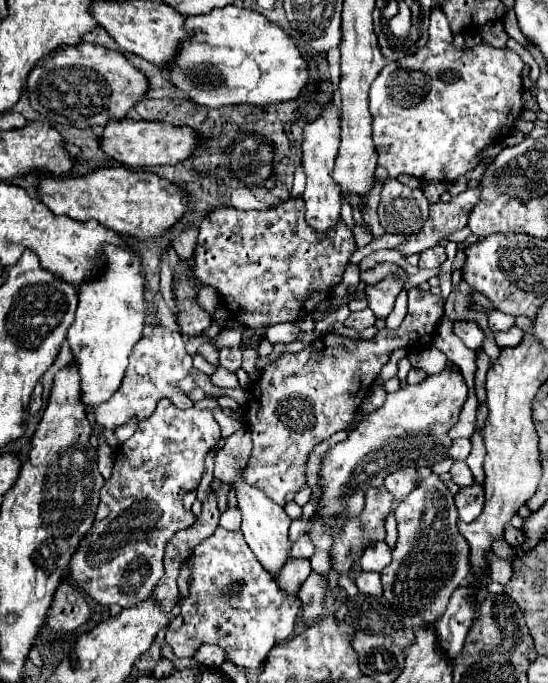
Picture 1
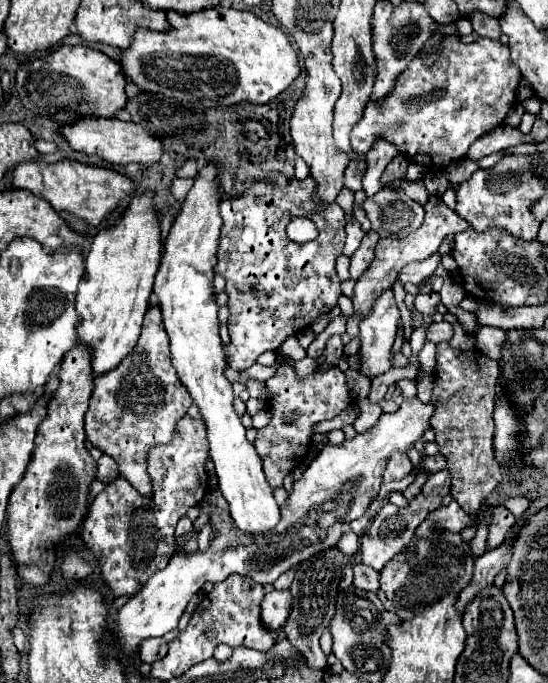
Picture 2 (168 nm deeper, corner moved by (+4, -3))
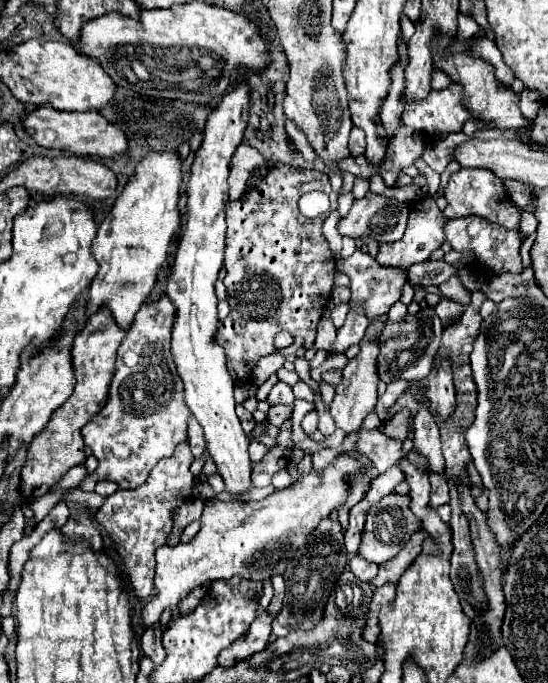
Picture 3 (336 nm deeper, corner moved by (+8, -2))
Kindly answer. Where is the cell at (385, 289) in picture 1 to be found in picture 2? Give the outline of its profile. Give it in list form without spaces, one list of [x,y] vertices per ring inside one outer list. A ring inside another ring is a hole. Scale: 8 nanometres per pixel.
[[[386,290],[370,316],[360,322],[360,374],[376,378],[392,368],[390,350],[396,338],[400,312],[394,302],[392,290]]]

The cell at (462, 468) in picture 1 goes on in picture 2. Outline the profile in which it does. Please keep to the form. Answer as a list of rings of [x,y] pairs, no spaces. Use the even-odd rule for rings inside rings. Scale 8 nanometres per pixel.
[[[444,468],[440,472],[434,472],[428,476],[426,484],[422,486],[420,494],[416,498],[412,498],[408,502],[408,506],[404,508],[398,508],[394,504],[384,504],[382,510],[370,520],[370,524],[366,526],[366,532],[360,536],[360,556],[362,556],[362,562],[372,566],[374,570],[382,570],[384,564],[388,560],[392,560],[398,552],[402,552],[412,536],[414,536],[414,530],[418,528],[418,524],[434,510],[438,510],[442,506],[442,498],[450,494],[450,472]]]

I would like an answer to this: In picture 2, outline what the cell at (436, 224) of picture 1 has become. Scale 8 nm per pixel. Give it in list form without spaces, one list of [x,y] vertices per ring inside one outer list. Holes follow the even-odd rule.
[[[430,196],[430,200],[424,204],[424,210],[426,210],[426,218],[424,218],[424,224],[414,230],[410,236],[402,238],[402,240],[390,240],[390,238],[380,238],[378,244],[376,244],[376,256],[374,256],[374,262],[372,266],[358,278],[356,282],[356,288],[354,288],[354,314],[358,314],[360,318],[368,316],[374,302],[378,300],[378,296],[392,288],[394,280],[396,280],[396,274],[410,262],[420,262],[420,260],[426,260],[428,256],[436,254],[438,252],[438,246],[442,244],[442,240],[450,234],[458,234],[462,230],[466,230],[470,224],[466,224],[466,220],[458,218],[458,214],[448,208],[442,198],[438,196]]]

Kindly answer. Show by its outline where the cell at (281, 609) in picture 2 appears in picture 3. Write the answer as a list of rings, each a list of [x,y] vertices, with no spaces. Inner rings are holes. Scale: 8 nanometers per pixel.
[[[262,611],[260,615],[256,615],[250,629],[218,655],[218,663],[222,667],[232,667],[236,661],[266,649],[272,635],[272,621],[274,617],[268,611]]]

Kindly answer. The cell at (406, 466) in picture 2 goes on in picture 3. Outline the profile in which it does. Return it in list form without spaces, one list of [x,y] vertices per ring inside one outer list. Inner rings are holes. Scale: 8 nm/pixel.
[[[360,429],[356,449],[372,461],[372,465],[374,465],[372,469],[376,473],[384,473],[388,467],[398,463],[398,459],[402,459],[402,455],[404,455],[402,443],[398,439],[384,437],[378,429],[374,429],[374,431]]]

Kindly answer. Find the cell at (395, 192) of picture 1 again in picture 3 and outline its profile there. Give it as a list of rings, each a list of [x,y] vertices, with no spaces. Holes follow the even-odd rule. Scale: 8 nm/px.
[[[368,191],[362,199],[354,201],[350,213],[340,219],[338,231],[354,239],[368,235],[378,243],[392,243],[402,239],[408,215],[410,209],[406,203]]]

